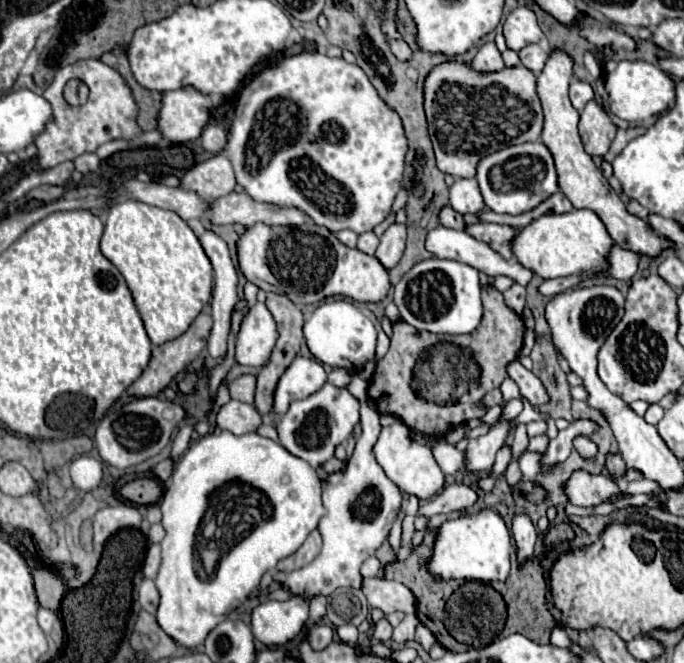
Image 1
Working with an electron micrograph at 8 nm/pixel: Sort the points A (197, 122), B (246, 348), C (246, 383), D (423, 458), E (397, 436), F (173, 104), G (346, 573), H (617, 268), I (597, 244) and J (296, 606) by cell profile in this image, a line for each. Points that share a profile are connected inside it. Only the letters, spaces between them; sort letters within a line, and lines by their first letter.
A F
B
C
D E
G
H
I
J

